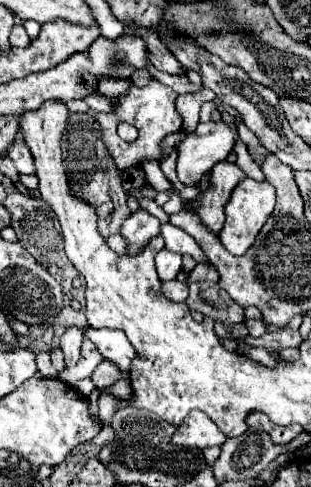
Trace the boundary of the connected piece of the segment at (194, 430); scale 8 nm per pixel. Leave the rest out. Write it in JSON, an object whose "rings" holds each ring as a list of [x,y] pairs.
{"rings":[[[192,411],[176,429],[170,441],[180,447],[206,449],[212,445],[222,445],[226,441],[226,435],[218,429],[218,425],[210,417],[206,417],[206,413]]]}

